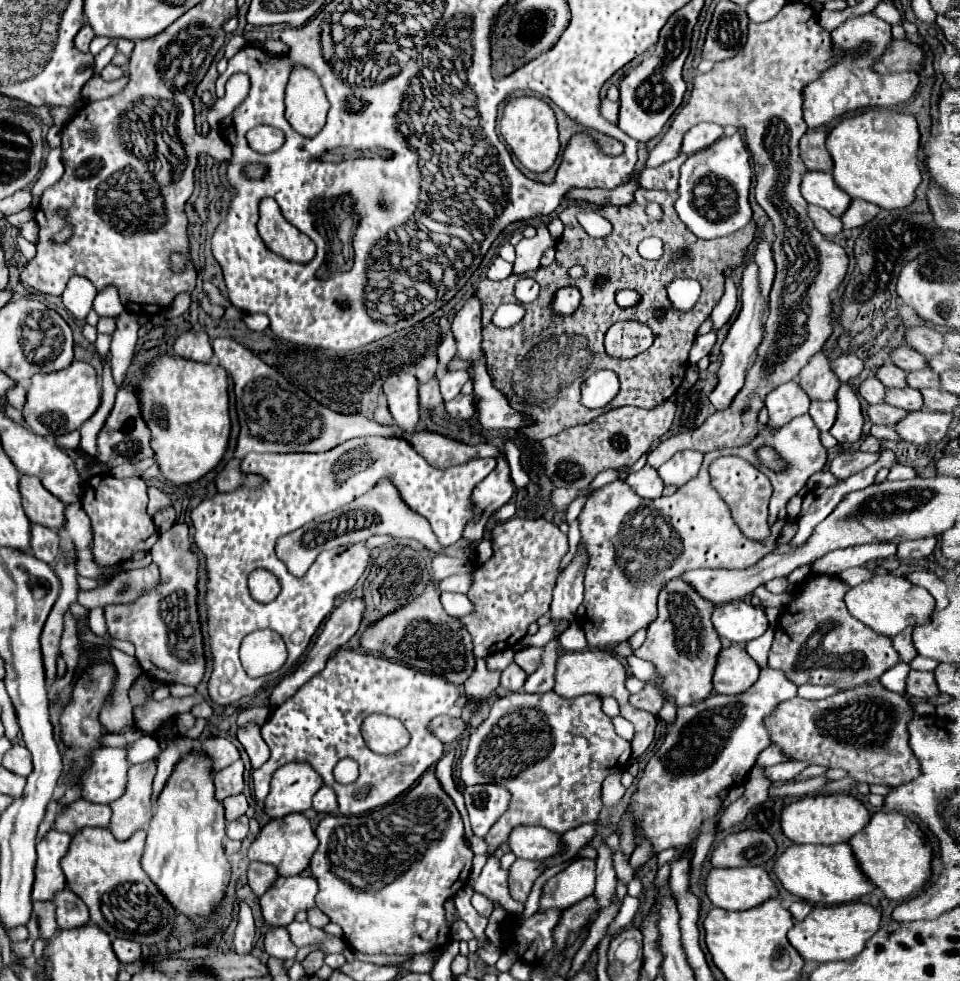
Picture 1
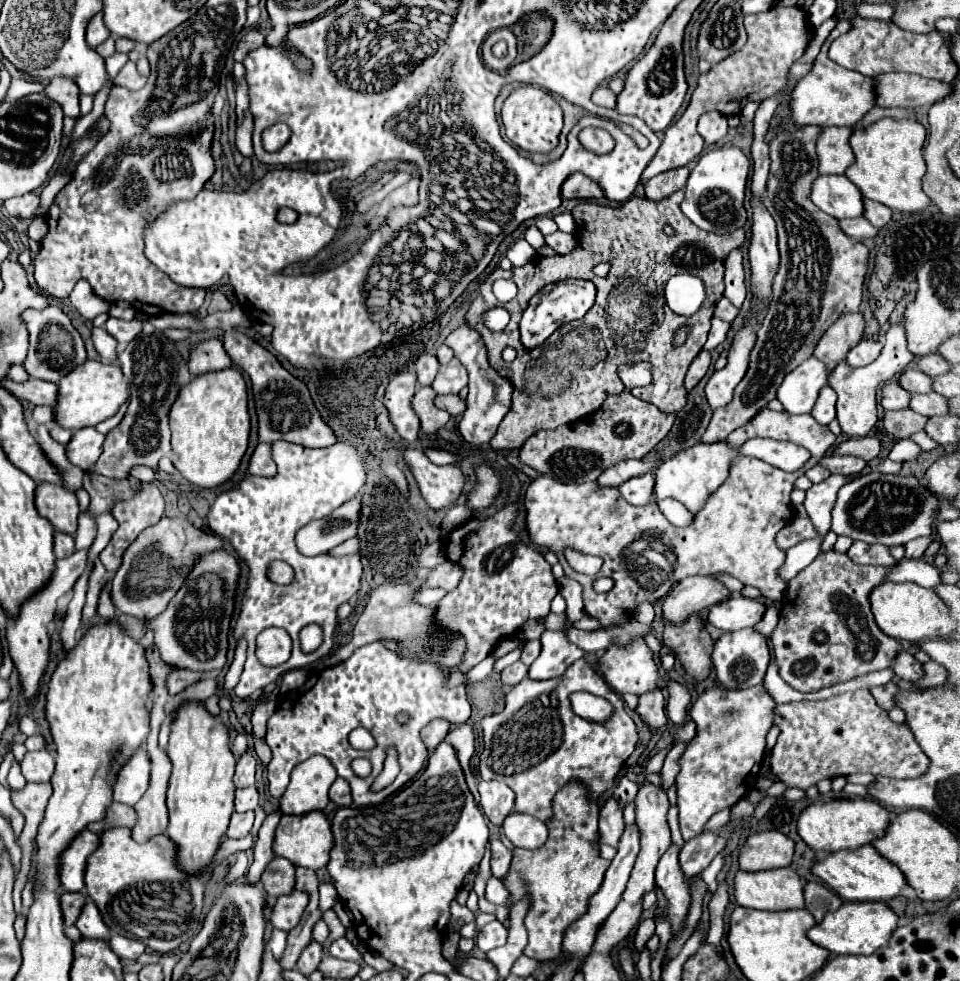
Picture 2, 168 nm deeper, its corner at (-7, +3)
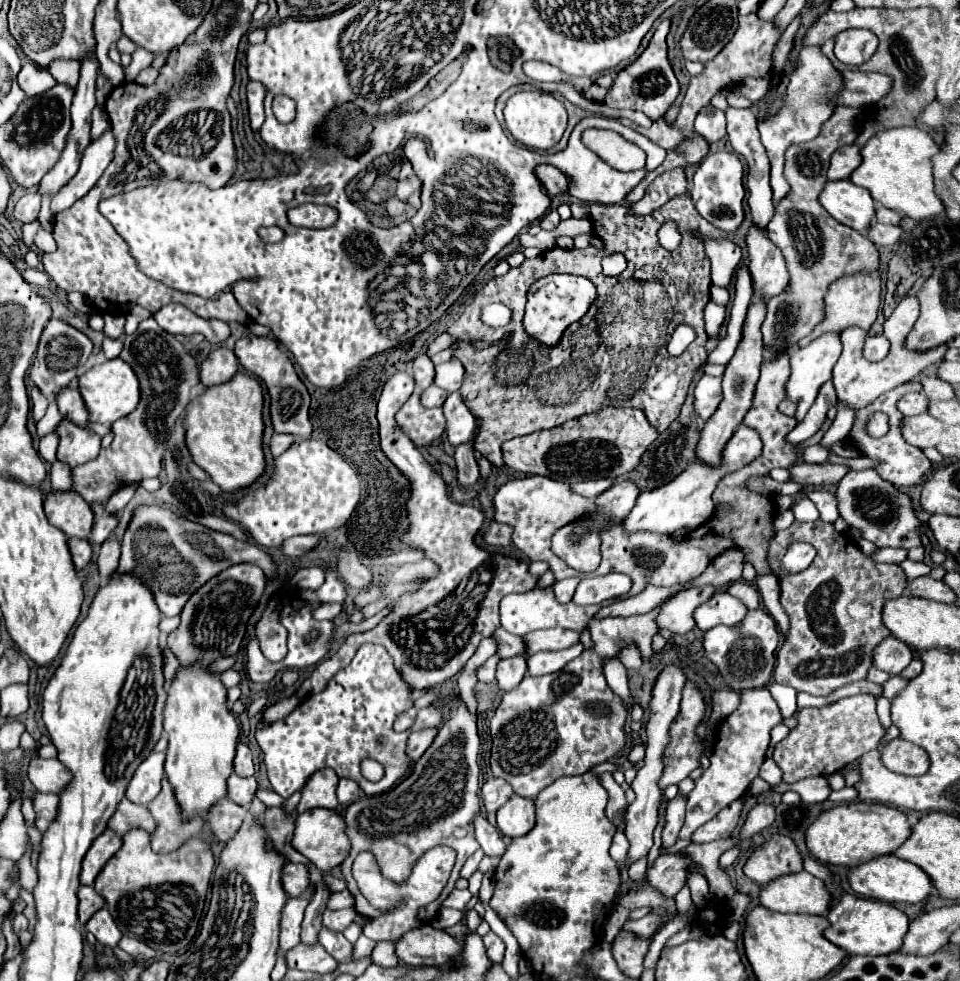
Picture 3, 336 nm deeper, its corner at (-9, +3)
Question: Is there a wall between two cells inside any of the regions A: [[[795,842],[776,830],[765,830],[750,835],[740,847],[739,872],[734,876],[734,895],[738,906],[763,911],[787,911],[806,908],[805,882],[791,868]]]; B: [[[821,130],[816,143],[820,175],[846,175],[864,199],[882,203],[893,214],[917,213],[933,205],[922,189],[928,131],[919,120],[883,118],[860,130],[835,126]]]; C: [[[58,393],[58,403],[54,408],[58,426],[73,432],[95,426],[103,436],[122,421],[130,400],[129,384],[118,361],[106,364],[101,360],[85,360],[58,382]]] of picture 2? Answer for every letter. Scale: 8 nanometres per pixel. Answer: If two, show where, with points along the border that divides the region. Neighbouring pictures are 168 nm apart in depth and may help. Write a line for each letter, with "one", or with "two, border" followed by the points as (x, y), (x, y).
A: two, border (789, 866), (768, 868), (760, 871), (740, 870)
B: two, border (853, 129), (848, 143), (852, 148), (855, 160), (844, 171), (844, 174)
C: two, border (126, 405), (123, 405), (113, 416), (103, 419), (94, 425)

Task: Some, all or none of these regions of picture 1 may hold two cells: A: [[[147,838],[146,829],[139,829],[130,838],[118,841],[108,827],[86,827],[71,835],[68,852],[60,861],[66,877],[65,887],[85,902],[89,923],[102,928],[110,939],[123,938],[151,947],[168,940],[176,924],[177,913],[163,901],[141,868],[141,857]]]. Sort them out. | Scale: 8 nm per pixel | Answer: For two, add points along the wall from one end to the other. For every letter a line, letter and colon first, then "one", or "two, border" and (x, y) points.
A: one

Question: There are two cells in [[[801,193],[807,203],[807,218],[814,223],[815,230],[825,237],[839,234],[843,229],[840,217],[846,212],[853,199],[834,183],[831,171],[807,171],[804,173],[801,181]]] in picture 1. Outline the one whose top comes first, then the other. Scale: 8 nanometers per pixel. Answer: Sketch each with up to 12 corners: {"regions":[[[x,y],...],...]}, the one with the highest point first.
{"regions":[[[807,171],[801,193],[807,204],[841,217],[853,200],[831,171]],[[807,204],[807,218],[825,237],[843,229],[840,217]]]}

